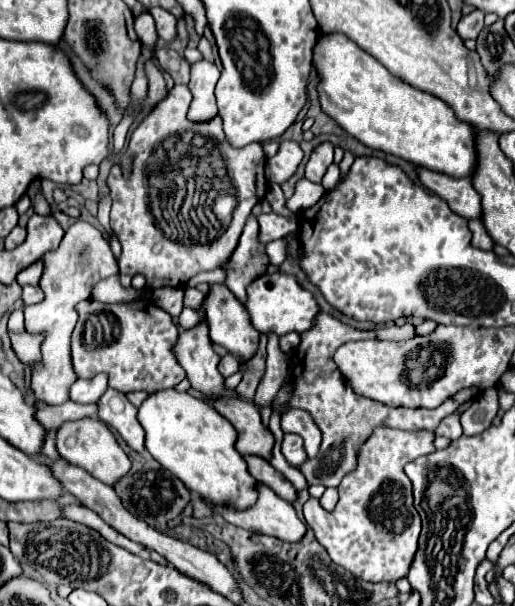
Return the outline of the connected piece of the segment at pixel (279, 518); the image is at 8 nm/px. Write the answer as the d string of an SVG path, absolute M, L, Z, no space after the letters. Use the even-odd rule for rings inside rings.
M261 482L257 484L257 492L257 502L251 508L245 508L243 512L235 512L235 508L215 508L213 504L209 506L229 524L245 528L249 532L277 536L287 542L301 540L307 526L297 518L295 508Z

